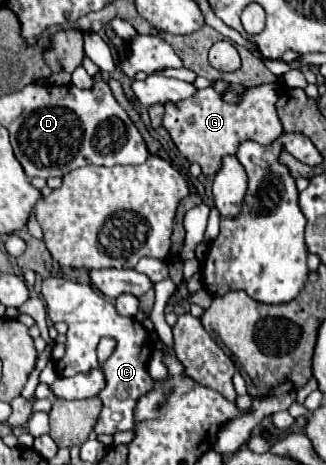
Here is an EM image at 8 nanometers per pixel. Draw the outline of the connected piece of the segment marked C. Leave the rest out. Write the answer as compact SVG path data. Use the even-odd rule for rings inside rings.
M48 277L42 283L42 297L46 301L48 317L54 323L68 323L66 355L56 361L56 373L62 377L72 377L90 369L102 369L105 375L106 386L99 393L102 410L94 431L114 435L118 431L134 429L134 407L138 399L154 387L154 381L148 375L148 361L152 357L150 333L134 317L122 317L108 299L104 299L86 283L66 281L62 277ZM102 337L114 337L118 345L108 361L100 365L96 357L96 345Z

